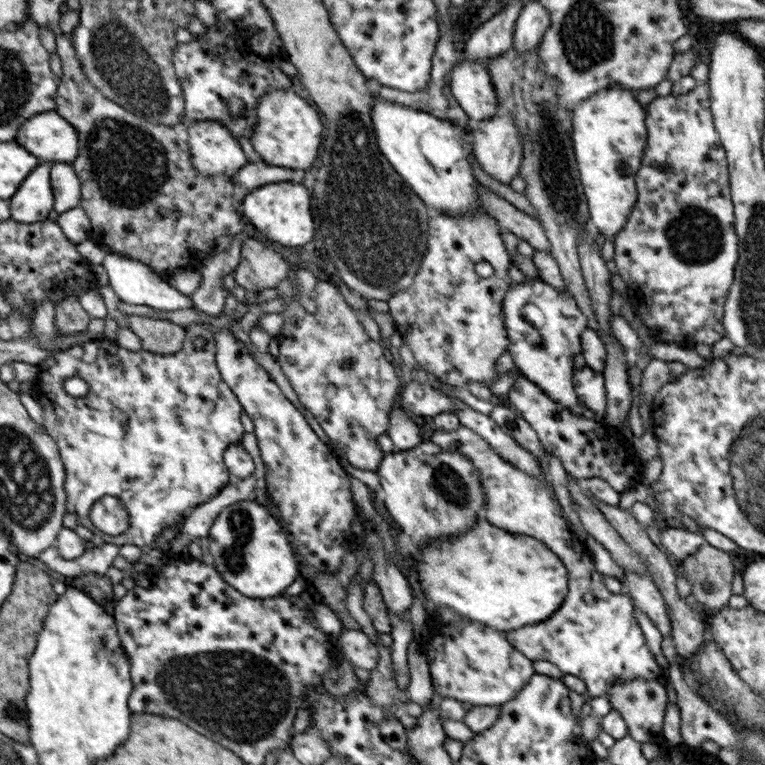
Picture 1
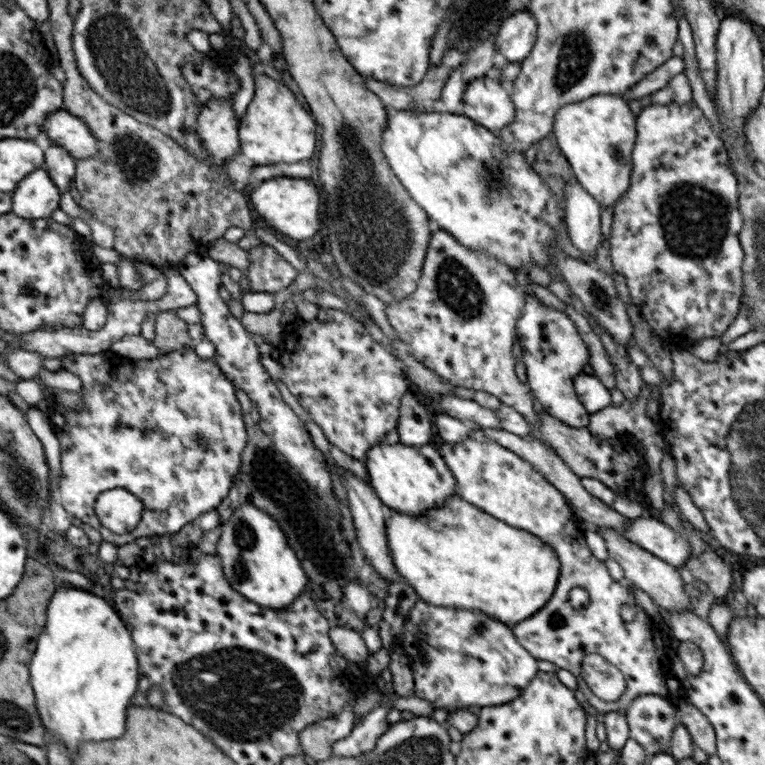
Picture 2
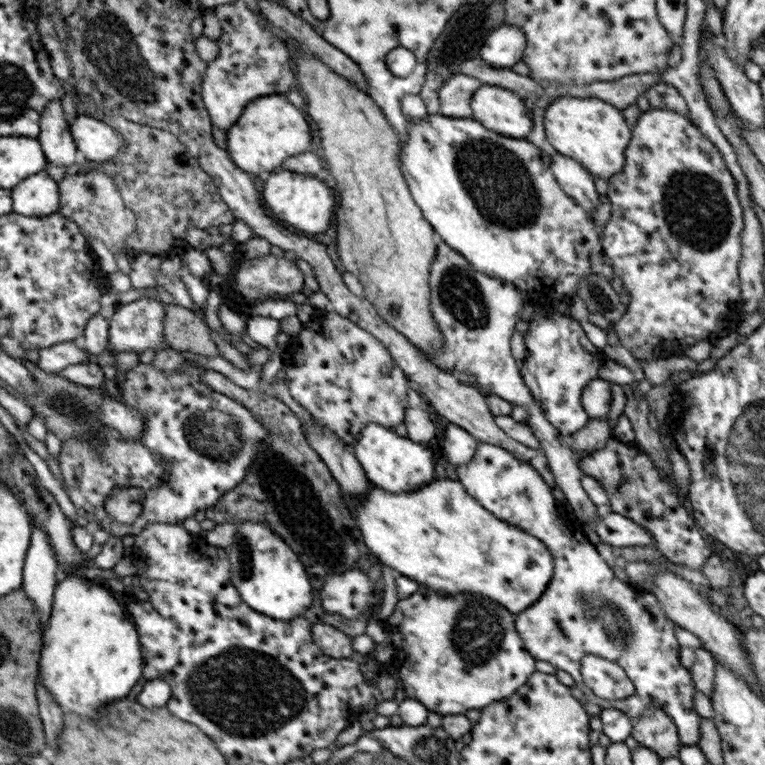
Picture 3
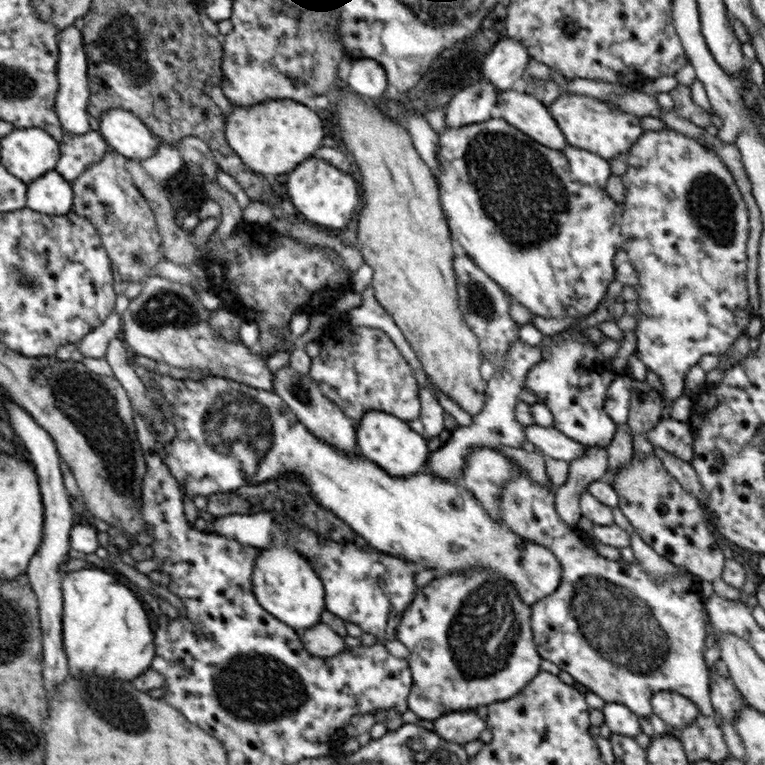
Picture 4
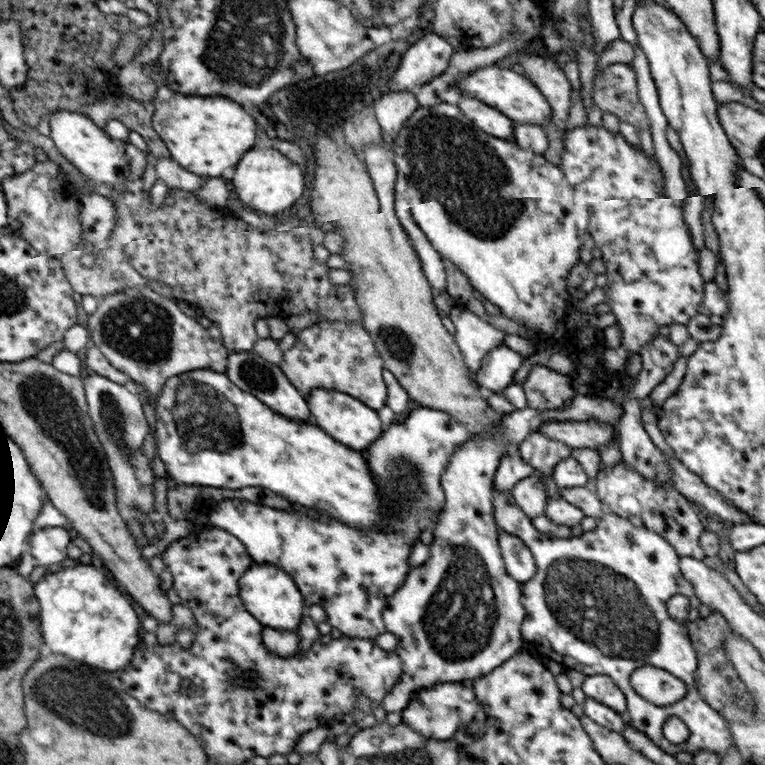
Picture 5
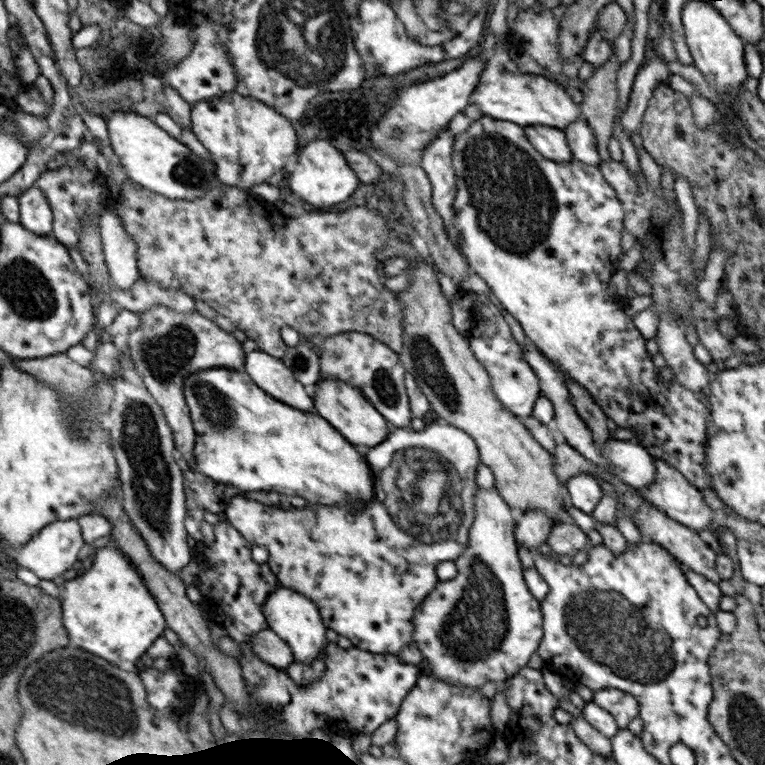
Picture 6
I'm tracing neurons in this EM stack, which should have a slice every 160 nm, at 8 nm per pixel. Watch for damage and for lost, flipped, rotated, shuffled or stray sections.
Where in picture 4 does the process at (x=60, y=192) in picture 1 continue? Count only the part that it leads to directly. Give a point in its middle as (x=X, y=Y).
(x=73, y=102)

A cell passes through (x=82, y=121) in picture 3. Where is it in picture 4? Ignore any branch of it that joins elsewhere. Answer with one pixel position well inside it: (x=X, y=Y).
(x=131, y=139)

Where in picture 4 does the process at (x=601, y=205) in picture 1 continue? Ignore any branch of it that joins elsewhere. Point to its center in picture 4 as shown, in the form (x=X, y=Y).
(x=588, y=124)

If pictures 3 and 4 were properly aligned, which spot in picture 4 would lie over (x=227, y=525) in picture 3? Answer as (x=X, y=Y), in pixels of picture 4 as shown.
(x=237, y=522)

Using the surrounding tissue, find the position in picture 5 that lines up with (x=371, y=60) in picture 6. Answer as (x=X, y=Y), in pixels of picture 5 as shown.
(x=320, y=51)

